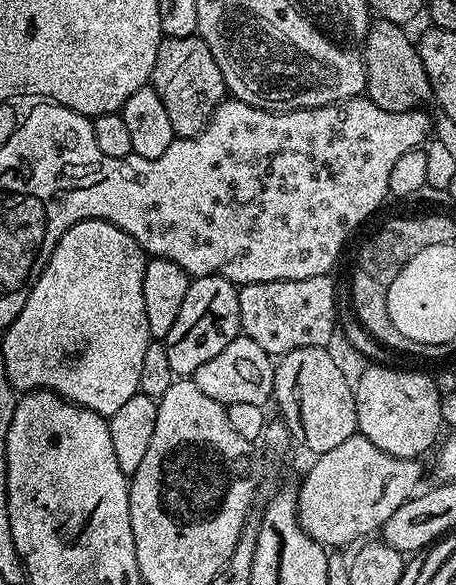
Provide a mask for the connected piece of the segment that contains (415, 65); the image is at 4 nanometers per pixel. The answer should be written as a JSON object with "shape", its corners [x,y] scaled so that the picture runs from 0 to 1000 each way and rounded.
{"shape":[[[820,34],[809,44],[809,60],[800,65],[800,150],[811,173],[840,183],[840,190],[882,193],[904,186],[932,186],[952,178],[945,135],[936,135],[936,121],[914,92],[908,65],[888,58],[882,44],[855,36]]]}

